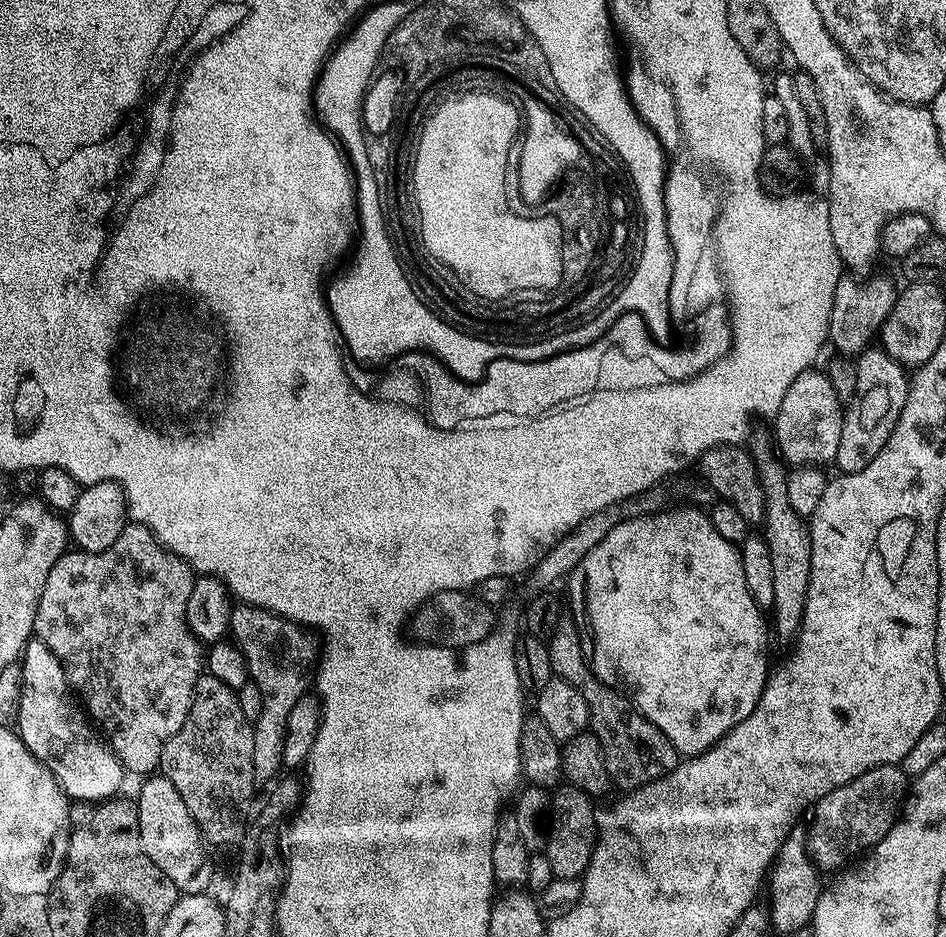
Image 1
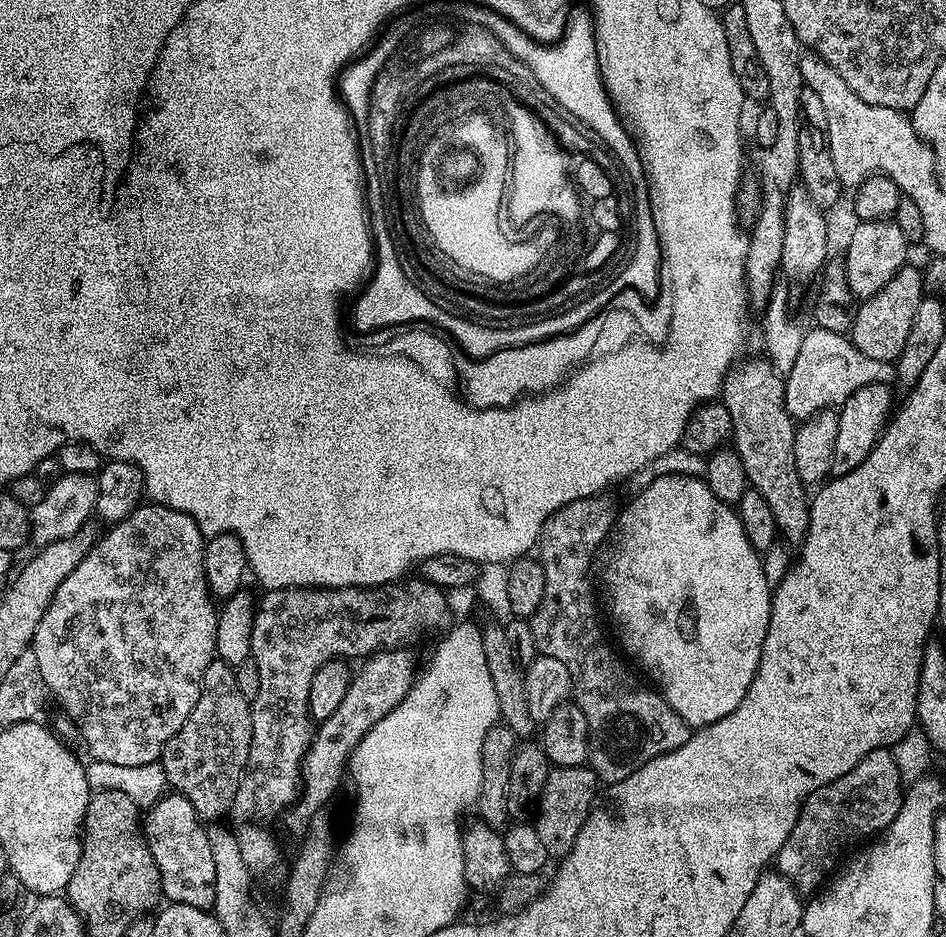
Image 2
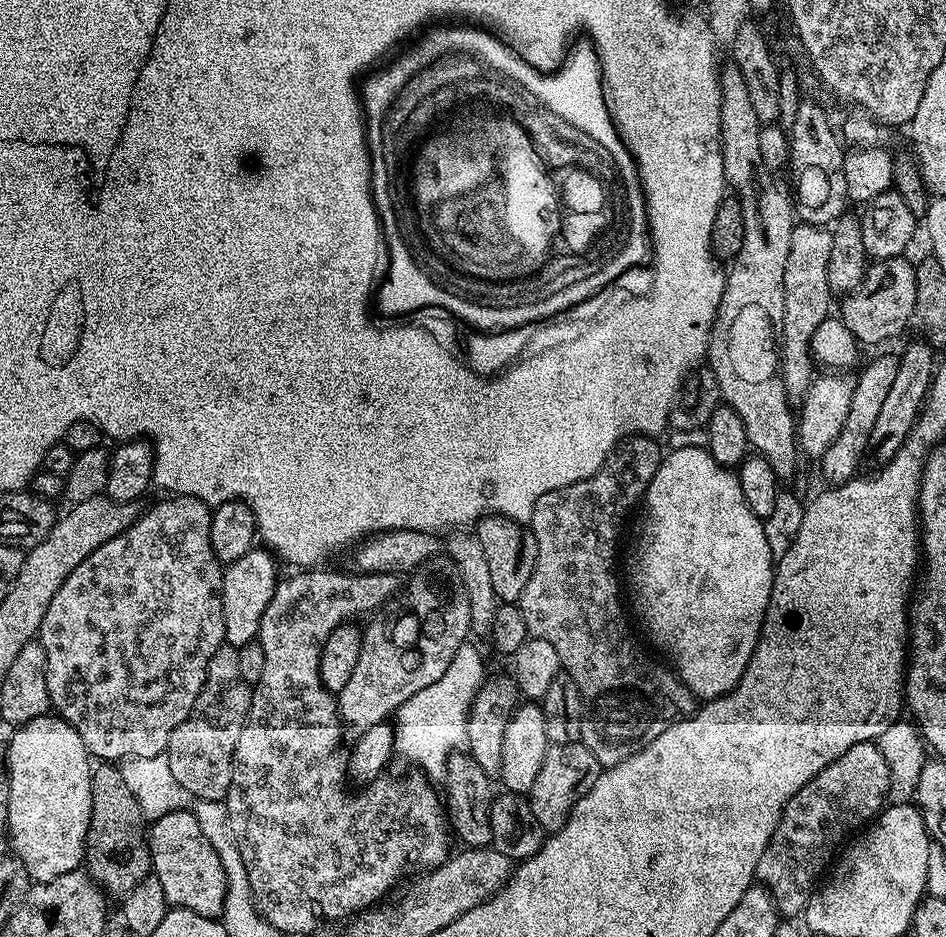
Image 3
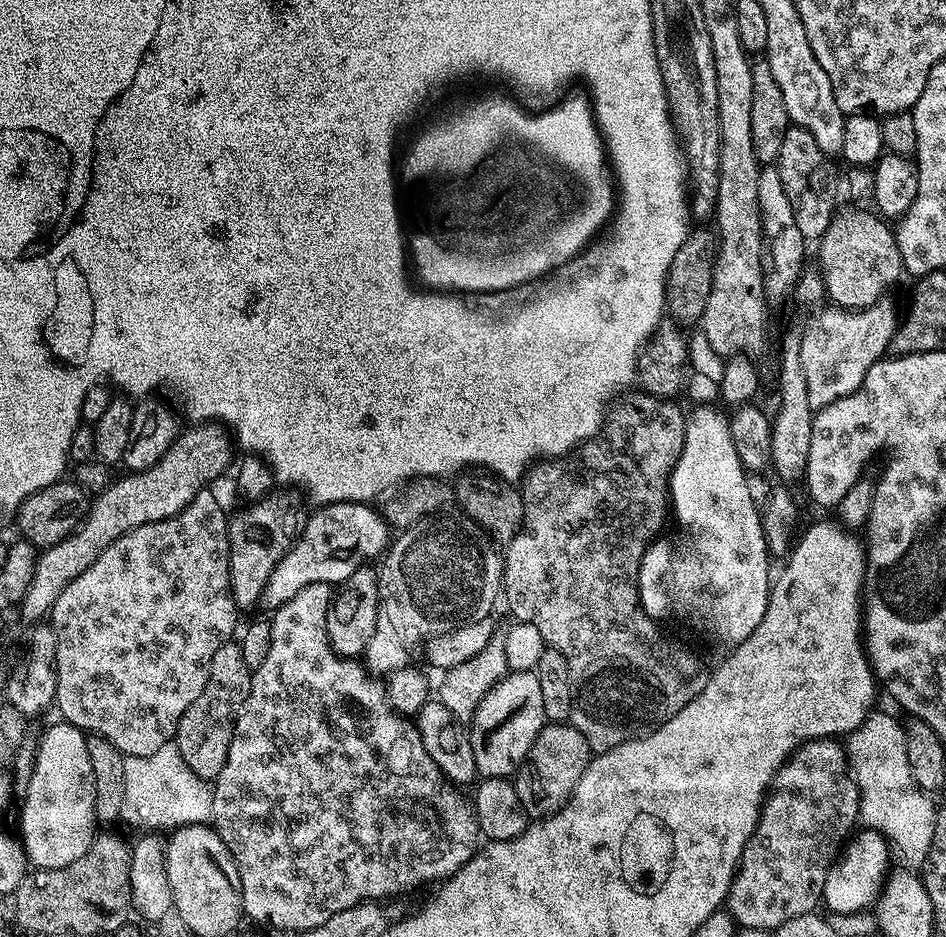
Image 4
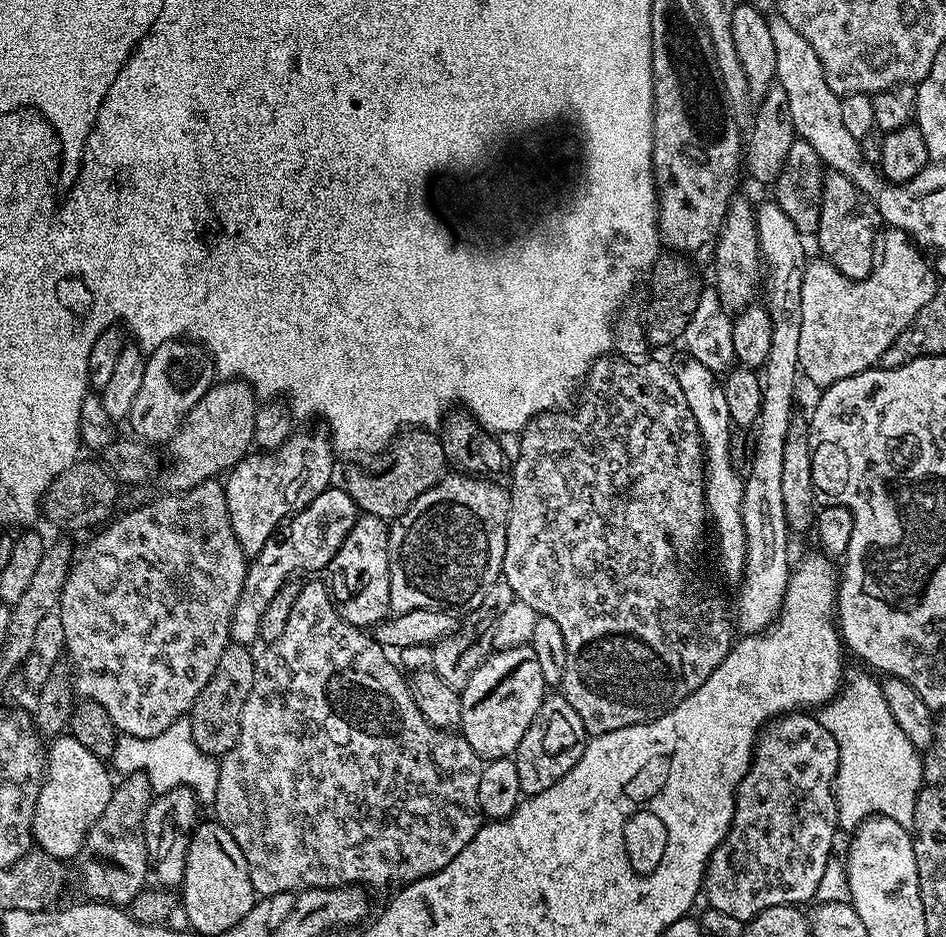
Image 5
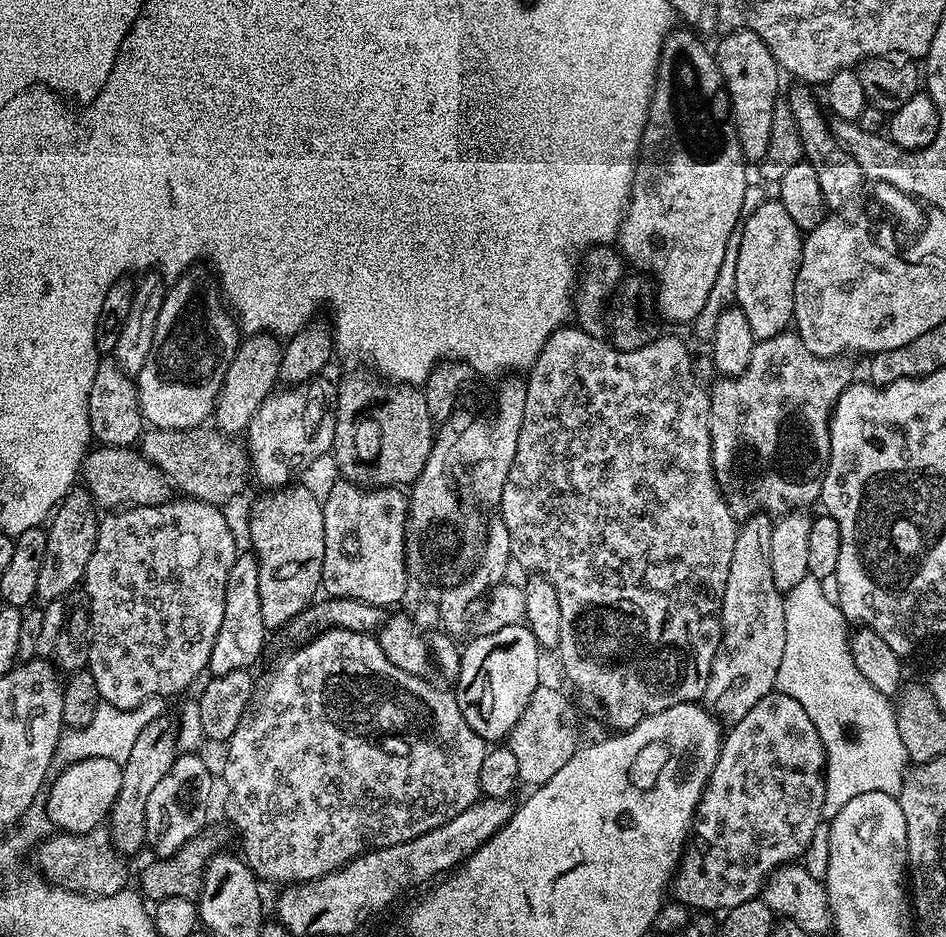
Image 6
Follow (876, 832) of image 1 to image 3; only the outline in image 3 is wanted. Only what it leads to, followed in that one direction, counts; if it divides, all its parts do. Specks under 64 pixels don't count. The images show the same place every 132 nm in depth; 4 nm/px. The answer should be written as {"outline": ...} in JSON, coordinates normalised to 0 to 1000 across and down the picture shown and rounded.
{"outline":[[[926,792],[899,796],[890,809],[877,813],[873,822],[860,826],[856,835],[846,838],[844,847],[839,847],[839,852],[835,852],[829,861],[827,873],[799,930],[799,939],[812,949],[826,979],[845,979],[849,974],[865,947],[865,940],[881,921],[886,906],[897,895],[896,887],[901,883],[912,885],[929,871],[942,843],[941,818],[937,809],[932,809],[932,800]]]}

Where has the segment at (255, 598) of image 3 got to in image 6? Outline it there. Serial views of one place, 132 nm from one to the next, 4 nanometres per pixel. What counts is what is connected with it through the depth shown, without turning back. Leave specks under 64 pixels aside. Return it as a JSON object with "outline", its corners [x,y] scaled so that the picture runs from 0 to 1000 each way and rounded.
{"outline":[[[331,403],[288,417],[277,433],[273,433],[268,446],[264,446],[260,477],[265,507],[276,517],[276,522],[291,523],[310,515],[312,508],[309,507],[316,499],[332,494],[341,482],[344,486],[350,479],[357,414],[342,404]]]}

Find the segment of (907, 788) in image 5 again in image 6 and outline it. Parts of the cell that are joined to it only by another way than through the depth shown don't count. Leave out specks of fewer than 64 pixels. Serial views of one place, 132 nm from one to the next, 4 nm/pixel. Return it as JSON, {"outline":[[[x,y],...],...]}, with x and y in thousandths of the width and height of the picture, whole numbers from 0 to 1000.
{"outline":[[[859,615],[848,617],[839,630],[829,638],[831,655],[831,689],[827,693],[827,707],[822,711],[819,737],[839,745],[852,758],[856,771],[865,779],[871,797],[871,859],[869,872],[878,873],[907,847],[931,845],[947,850],[950,846],[956,826],[962,819],[960,801],[949,784],[949,771],[945,751],[934,743],[903,711],[899,686],[899,666],[893,662],[887,644],[877,635],[870,622]]]}

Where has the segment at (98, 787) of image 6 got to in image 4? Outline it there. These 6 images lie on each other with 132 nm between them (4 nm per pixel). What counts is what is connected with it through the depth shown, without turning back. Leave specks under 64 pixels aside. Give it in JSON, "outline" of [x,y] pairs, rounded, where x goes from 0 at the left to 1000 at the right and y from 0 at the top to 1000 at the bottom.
{"outline":[[[62,772],[55,773],[51,778],[42,781],[42,792],[38,795],[36,826],[27,843],[27,852],[20,863],[21,888],[19,887],[19,892],[25,903],[29,921],[35,927],[74,924],[74,920],[87,916],[87,911],[95,907],[97,898],[104,888],[101,861],[99,860],[99,826],[95,822],[93,785],[84,777],[79,777],[77,773]]]}

